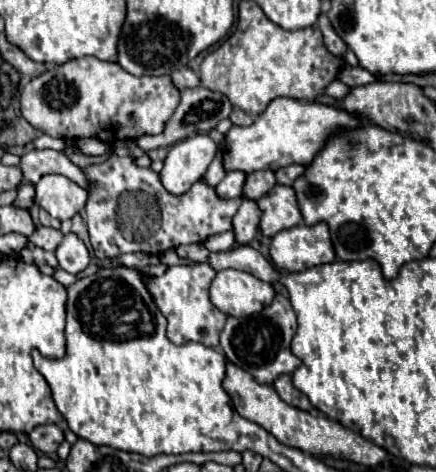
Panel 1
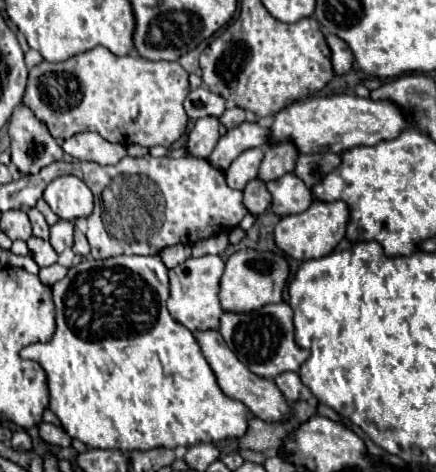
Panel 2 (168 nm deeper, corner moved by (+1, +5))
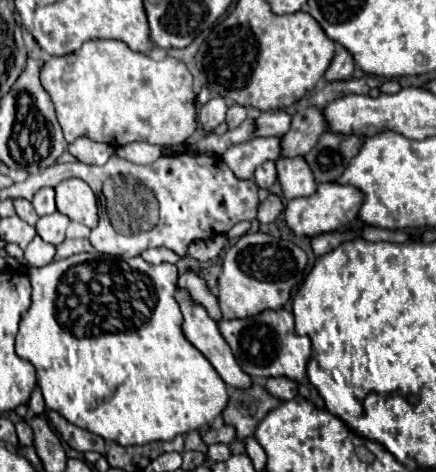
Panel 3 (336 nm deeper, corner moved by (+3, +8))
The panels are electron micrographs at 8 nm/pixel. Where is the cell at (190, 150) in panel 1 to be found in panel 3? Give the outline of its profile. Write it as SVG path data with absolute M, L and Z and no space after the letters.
M212 98L210 102L206 102L200 110L198 110L198 124L202 126L204 132L214 132L214 128L224 122L226 116L226 102L224 98Z

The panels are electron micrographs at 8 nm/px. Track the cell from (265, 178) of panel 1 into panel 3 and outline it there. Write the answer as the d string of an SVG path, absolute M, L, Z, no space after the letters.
M308 106L292 116L290 130L282 140L282 158L296 158L308 154L314 148L320 134L326 130L326 122L320 108Z

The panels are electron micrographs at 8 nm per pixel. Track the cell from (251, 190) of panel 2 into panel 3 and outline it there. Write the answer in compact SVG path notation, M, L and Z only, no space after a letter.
M266 162L266 164L260 164L254 172L254 182L258 188L264 188L264 190L270 190L272 184L276 182L276 166L274 162Z

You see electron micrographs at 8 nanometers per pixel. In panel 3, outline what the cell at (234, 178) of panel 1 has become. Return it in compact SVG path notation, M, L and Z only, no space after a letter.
M254 138L250 142L230 146L222 154L222 160L240 180L250 180L256 166L264 164L266 160L278 160L278 158L280 158L278 138Z

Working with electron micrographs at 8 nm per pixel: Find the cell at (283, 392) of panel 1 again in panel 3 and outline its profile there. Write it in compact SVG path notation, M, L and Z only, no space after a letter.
M278 376L278 378L268 378L266 382L266 390L280 398L280 400L292 400L298 396L298 382L290 380L286 376Z

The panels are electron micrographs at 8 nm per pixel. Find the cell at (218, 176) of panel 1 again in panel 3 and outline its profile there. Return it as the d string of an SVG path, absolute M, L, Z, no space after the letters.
M262 112L254 118L254 136L284 136L290 128L290 114L286 112Z

